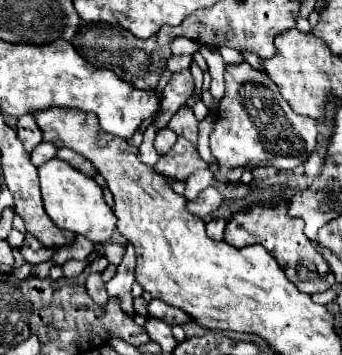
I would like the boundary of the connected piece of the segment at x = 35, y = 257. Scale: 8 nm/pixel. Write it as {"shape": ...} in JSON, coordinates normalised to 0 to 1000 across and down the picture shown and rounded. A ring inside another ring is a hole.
{"shape":[[[76,656],[76,673],[70,673],[70,690],[64,690],[58,713],[64,713],[64,724],[70,724],[76,741],[111,746],[111,741],[146,735],[152,718],[158,718],[158,701],[117,701],[117,685],[105,679],[105,668],[94,668],[88,656]]]}

